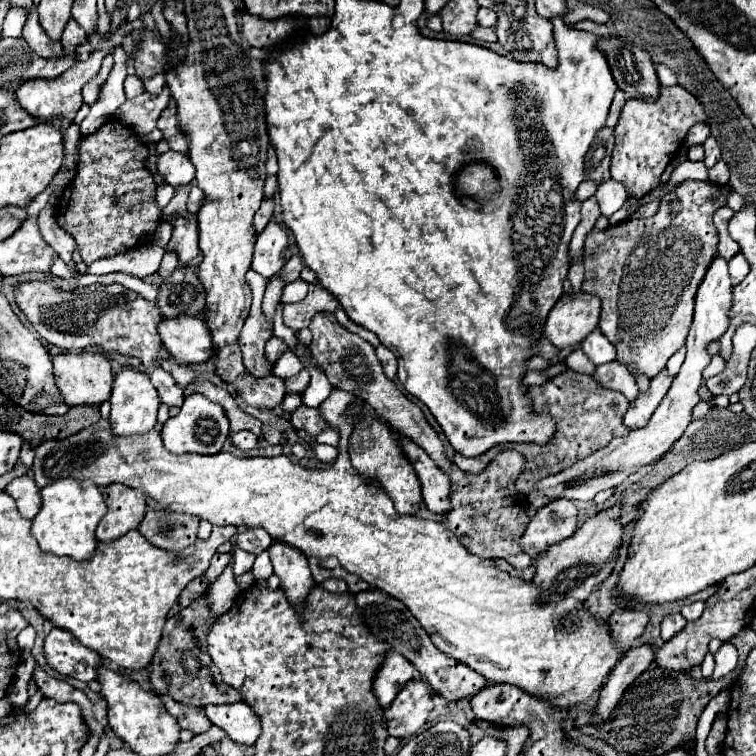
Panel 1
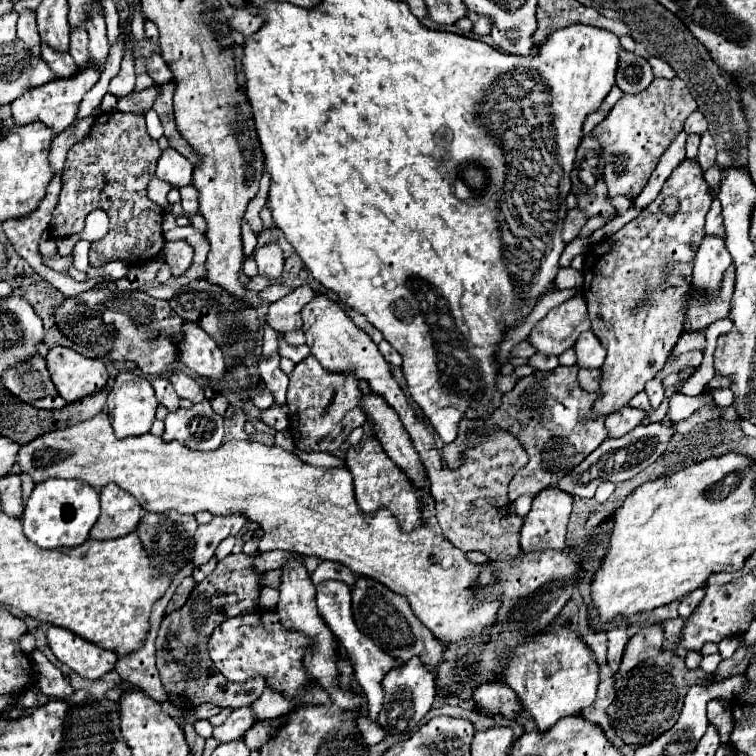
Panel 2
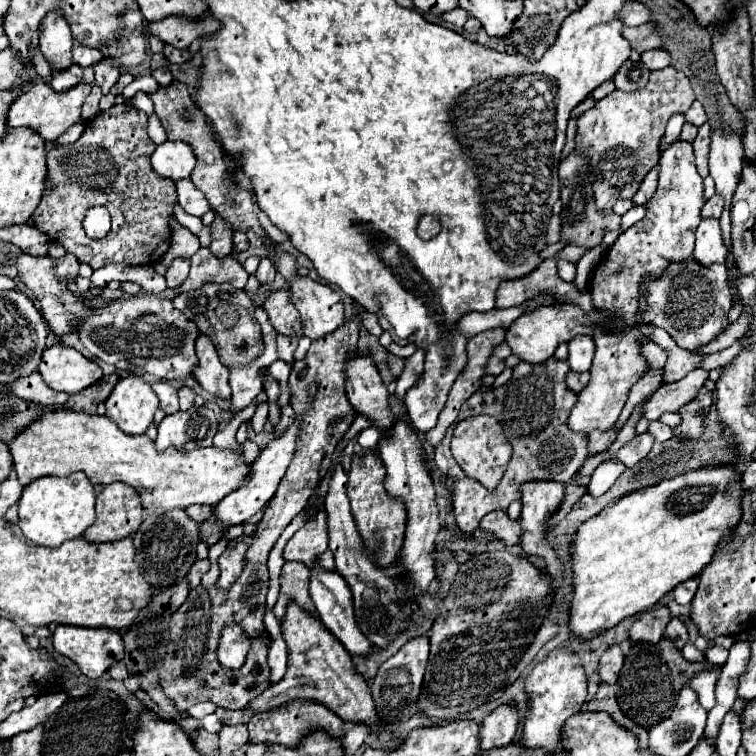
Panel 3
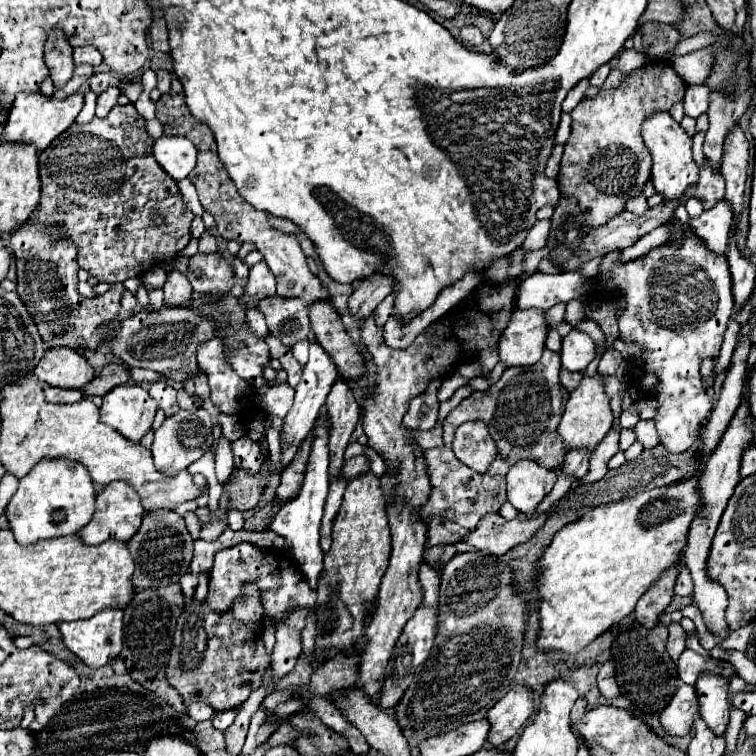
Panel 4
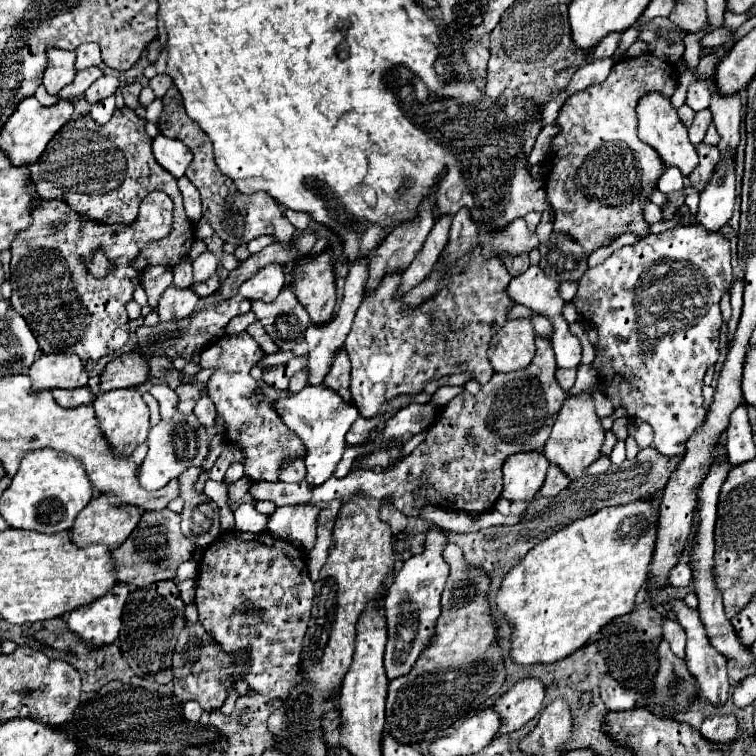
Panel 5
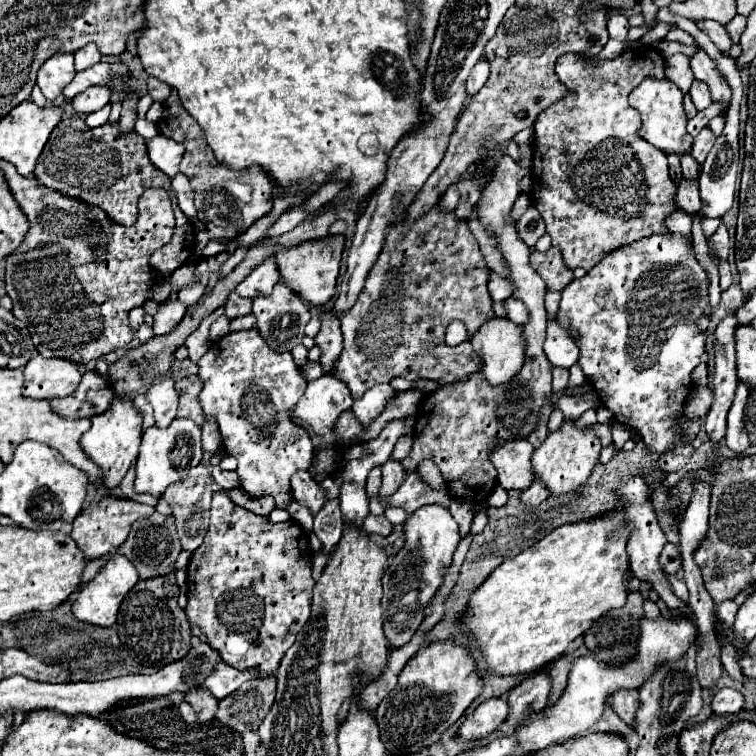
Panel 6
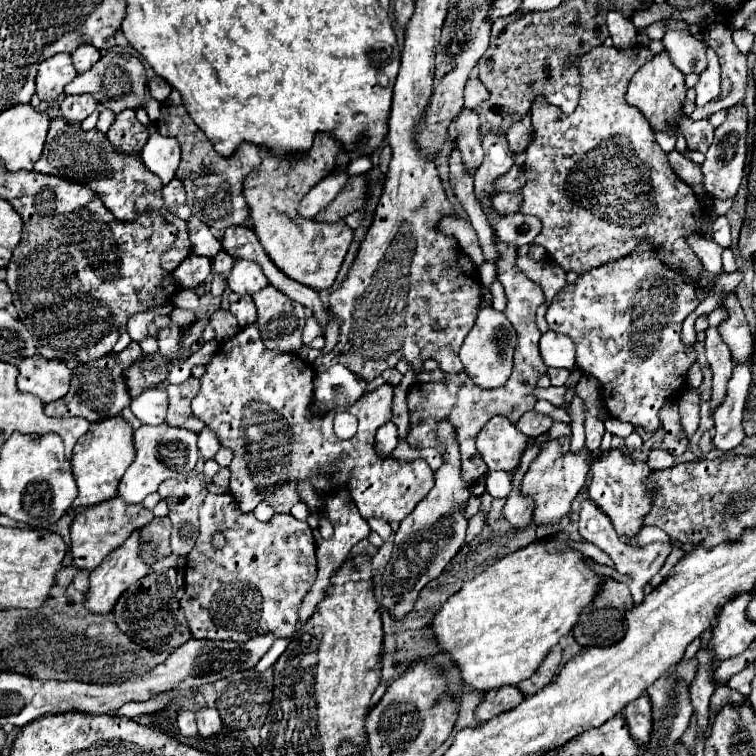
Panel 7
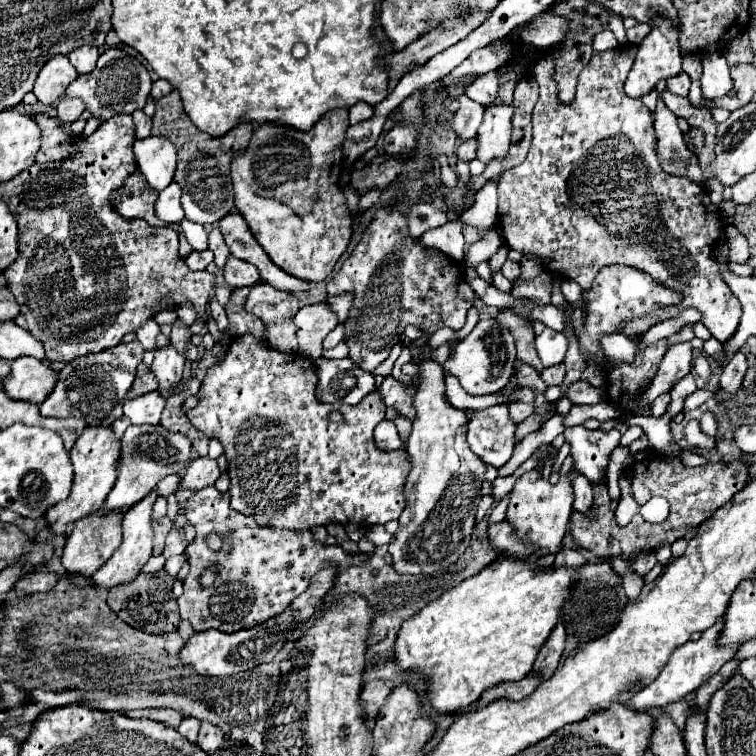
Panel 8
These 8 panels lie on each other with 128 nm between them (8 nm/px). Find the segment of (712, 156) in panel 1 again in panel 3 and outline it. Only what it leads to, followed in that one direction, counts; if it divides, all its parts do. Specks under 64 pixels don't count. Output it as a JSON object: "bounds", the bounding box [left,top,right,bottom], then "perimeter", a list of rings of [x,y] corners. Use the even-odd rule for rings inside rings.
{"bounds":[694,124,710,178],"perimeter":[[[704,124],[698,128],[698,136],[694,140],[694,154],[696,154],[696,166],[698,166],[698,172],[702,178],[708,176],[708,150],[710,150],[710,126]]]}

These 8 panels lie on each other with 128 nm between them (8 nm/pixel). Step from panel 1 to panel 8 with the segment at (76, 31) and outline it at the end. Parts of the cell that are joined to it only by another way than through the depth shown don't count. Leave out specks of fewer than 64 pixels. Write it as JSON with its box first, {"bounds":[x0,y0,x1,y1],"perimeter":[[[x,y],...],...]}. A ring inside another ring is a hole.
{"bounds":[68,46,100,74],"perimeter":[[[82,46],[82,48],[68,54],[68,58],[78,74],[86,74],[86,72],[94,70],[98,56],[100,56],[100,50],[94,46]]]}

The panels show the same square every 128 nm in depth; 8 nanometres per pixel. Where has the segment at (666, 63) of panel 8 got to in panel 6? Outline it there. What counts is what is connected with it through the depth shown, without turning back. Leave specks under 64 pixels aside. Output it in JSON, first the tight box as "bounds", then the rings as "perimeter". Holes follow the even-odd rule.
{"bounds":[630,78,694,154],"perimeter":[[[646,78],[632,94],[630,94],[630,106],[636,108],[642,116],[642,126],[638,134],[648,140],[652,146],[662,150],[664,154],[690,154],[694,138],[686,132],[686,114],[682,108],[682,90],[670,82],[670,80],[656,80],[656,78]]]}

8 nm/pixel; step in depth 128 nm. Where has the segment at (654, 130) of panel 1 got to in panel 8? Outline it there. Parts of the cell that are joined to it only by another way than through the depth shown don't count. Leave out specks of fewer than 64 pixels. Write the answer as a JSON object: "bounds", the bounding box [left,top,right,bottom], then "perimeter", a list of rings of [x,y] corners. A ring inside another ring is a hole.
{"bounds":[498,46,742,344],"perimeter":[[[616,46],[606,52],[594,52],[588,66],[578,76],[576,98],[570,106],[562,106],[556,98],[552,56],[544,56],[534,64],[532,76],[540,86],[540,98],[532,114],[532,146],[526,160],[516,168],[506,170],[498,184],[498,220],[502,238],[512,250],[540,256],[546,270],[576,280],[582,290],[588,290],[598,270],[608,264],[630,264],[648,272],[664,286],[688,290],[678,306],[656,310],[652,318],[634,318],[626,322],[622,332],[630,336],[646,332],[650,326],[672,318],[684,308],[696,308],[702,312],[702,324],[724,344],[734,336],[742,308],[722,280],[718,264],[712,258],[712,246],[722,232],[718,218],[720,210],[710,202],[710,196],[702,186],[688,178],[670,176],[660,168],[650,112],[642,100],[632,100],[624,94],[628,52],[636,52],[636,46]]]}

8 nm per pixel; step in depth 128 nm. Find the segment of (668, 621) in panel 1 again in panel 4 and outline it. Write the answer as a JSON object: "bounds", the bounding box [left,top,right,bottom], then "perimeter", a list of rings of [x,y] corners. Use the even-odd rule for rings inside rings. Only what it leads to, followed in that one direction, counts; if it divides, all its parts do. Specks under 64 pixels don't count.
{"bounds":[666,622,686,662],"perimeter":[[[672,622],[670,626],[668,626],[668,630],[670,630],[670,636],[668,636],[668,644],[666,644],[666,648],[668,648],[668,654],[674,658],[674,662],[680,658],[680,654],[684,652],[684,648],[686,648],[686,632],[684,632],[684,628],[680,626],[680,624],[676,624],[676,622]]]}

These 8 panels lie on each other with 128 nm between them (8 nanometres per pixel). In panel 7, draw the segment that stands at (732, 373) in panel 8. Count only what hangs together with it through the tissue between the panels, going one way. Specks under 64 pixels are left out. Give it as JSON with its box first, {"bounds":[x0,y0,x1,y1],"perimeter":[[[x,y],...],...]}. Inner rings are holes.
{"bounds":[714,364,752,452],"perimeter":[[[736,364],[734,374],[730,378],[730,392],[726,394],[726,402],[718,408],[718,414],[714,414],[716,426],[714,426],[714,446],[722,452],[728,452],[742,444],[744,440],[744,428],[742,428],[742,412],[744,402],[748,396],[752,374],[750,366]]]}

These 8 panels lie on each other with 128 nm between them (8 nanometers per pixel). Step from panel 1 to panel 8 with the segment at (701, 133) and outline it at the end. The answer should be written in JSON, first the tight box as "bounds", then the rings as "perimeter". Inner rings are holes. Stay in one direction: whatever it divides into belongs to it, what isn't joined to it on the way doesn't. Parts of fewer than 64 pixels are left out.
{"bounds":[702,50,732,100],"perimeter":[[[714,50],[710,54],[702,54],[702,96],[706,100],[718,98],[718,96],[726,96],[730,86],[732,86],[732,78],[728,72],[728,64],[726,58],[720,54],[720,50]]]}

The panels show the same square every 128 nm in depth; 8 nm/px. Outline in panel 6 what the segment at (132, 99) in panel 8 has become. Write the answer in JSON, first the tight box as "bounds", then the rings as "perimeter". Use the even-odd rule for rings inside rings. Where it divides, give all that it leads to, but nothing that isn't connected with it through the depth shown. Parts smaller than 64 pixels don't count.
{"bounds":[64,62,128,100],"perimeter":[[[98,62],[90,66],[88,70],[82,70],[74,76],[74,80],[64,88],[64,98],[72,100],[76,94],[84,92],[88,86],[110,86],[114,92],[126,92],[128,82],[128,70],[122,64],[108,64]]]}

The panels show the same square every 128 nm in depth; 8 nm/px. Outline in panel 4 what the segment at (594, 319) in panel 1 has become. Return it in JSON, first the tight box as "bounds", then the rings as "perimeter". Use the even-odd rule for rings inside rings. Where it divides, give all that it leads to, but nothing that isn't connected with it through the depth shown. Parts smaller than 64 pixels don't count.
{"bounds":[498,300,584,366],"perimeter":[[[574,300],[574,302],[568,302],[566,304],[566,316],[564,320],[570,324],[570,326],[578,326],[582,320],[584,320],[584,310],[582,310],[582,302],[580,300]],[[538,308],[514,310],[498,342],[500,362],[506,366],[532,366],[540,360],[548,336],[546,312]]]}

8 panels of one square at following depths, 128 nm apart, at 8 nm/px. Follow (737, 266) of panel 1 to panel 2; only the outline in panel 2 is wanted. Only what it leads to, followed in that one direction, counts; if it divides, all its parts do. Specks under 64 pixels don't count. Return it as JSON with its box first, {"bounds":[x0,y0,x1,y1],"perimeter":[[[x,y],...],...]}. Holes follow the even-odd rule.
{"bounds":[686,266,736,332],"perimeter":[[[730,266],[726,270],[726,278],[724,278],[724,286],[718,292],[718,296],[702,296],[702,294],[690,294],[688,296],[688,314],[686,314],[686,328],[692,332],[700,332],[704,328],[708,328],[708,324],[712,324],[718,318],[726,316],[728,304],[730,304],[730,294],[734,290],[734,278],[736,278],[736,270],[734,266]]]}

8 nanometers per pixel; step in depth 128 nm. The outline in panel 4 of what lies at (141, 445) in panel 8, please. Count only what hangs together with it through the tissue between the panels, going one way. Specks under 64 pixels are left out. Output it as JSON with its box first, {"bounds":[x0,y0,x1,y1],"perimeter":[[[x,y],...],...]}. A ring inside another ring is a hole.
{"bounds":[152,408,214,474],"perimeter":[[[204,408],[180,410],[174,416],[168,416],[164,420],[164,424],[156,430],[154,444],[152,444],[154,464],[164,474],[172,474],[176,470],[184,470],[194,460],[202,458],[210,450],[212,442],[214,442],[214,438],[212,438],[212,418],[210,418],[210,414]]]}

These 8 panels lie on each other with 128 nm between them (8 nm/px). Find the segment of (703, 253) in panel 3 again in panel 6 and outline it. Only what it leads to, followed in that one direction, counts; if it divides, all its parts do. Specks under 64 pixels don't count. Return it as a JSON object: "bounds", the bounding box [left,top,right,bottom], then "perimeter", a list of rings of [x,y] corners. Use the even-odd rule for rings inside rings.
{"bounds":[700,78,742,218],"perimeter":[[[726,78],[730,82],[732,88],[732,104],[730,110],[726,114],[726,128],[722,132],[722,136],[716,138],[712,152],[708,154],[704,166],[700,168],[700,200],[702,200],[702,208],[700,214],[704,218],[722,218],[734,202],[734,194],[736,194],[736,178],[738,178],[738,108],[740,108],[740,96],[736,94],[736,86],[742,86],[740,78]]]}

